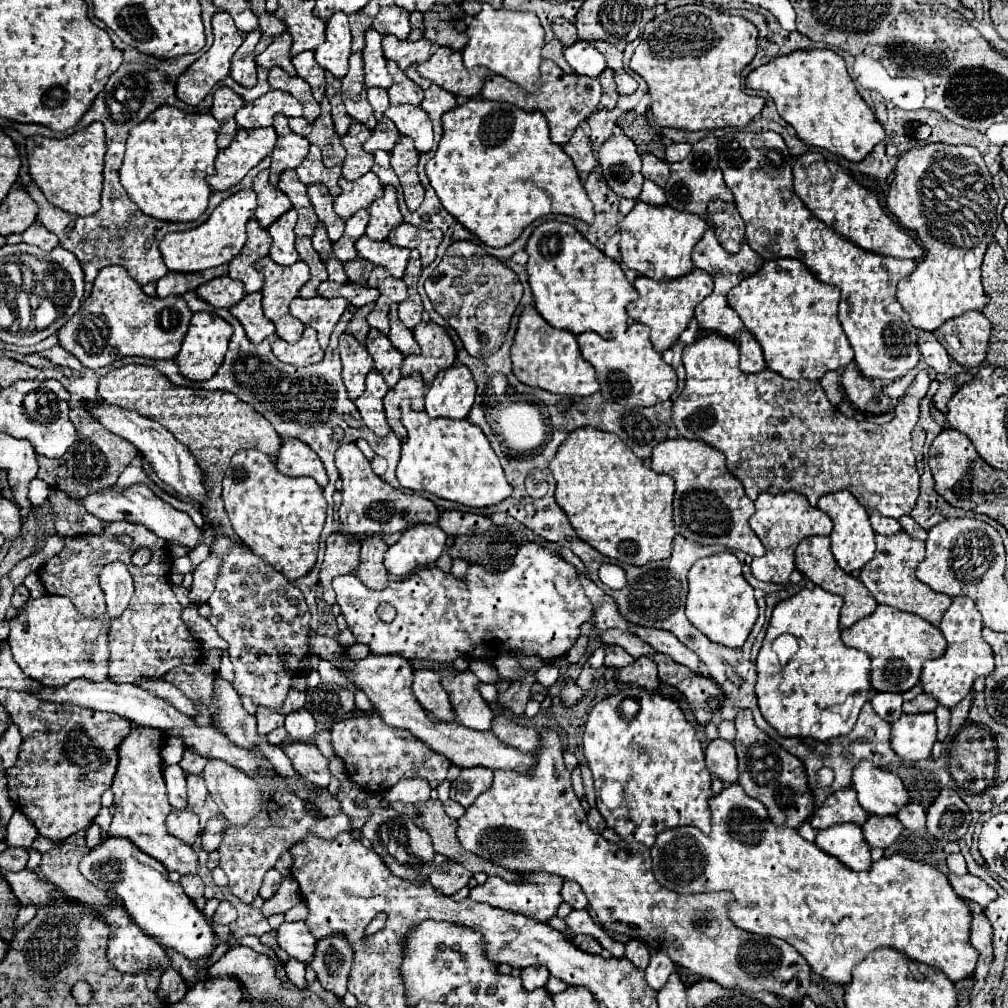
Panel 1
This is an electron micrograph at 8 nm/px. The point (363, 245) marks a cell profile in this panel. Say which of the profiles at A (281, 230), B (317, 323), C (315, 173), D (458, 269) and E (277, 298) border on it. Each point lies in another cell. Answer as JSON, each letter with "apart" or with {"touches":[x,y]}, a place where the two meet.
{"A":"apart","B":"apart","C":"apart","D":"apart","E":"apart"}

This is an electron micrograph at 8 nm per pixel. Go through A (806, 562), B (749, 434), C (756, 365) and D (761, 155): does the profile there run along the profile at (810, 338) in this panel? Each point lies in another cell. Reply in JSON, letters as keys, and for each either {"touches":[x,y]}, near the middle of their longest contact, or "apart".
{"A":"apart","B":{"touches":[791,379]},"C":{"touches":[759,344]},"D":{"touches":[811,273]}}

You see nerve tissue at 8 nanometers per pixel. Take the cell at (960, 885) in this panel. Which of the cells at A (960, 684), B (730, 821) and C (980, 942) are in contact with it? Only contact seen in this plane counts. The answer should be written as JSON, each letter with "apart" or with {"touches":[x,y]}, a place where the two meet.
{"A":"apart","B":{"touches":[953,889]},"C":{"touches":[975,902]}}

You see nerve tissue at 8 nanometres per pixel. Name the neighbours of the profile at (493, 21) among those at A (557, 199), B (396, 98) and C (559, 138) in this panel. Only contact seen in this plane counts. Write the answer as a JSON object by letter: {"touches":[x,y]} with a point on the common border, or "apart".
{"A":"apart","B":"apart","C":{"touches":[522,86]}}

